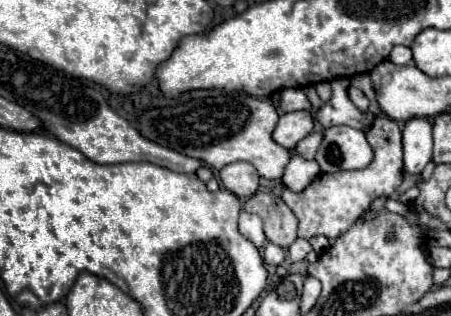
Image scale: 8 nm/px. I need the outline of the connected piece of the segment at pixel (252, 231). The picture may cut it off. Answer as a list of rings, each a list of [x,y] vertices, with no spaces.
[[[241,211],[239,213],[239,231],[251,239],[257,247],[263,245],[265,241],[265,233],[263,233],[263,221],[259,215],[253,215],[253,213],[247,213],[247,211]]]

